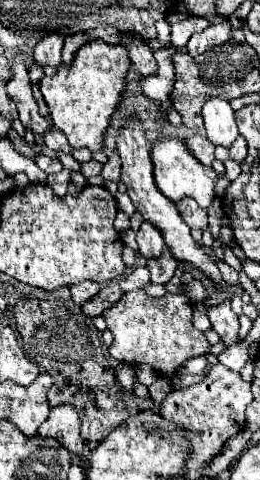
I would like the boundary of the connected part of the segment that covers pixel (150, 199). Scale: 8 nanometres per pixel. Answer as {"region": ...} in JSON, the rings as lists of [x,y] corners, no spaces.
{"region":[[[136,117],[130,119],[130,125],[126,129],[120,131],[118,135],[118,153],[122,159],[122,183],[128,187],[128,195],[134,203],[134,207],[142,213],[144,221],[152,223],[164,237],[164,243],[168,247],[168,251],[172,253],[172,257],[176,261],[182,263],[190,263],[196,269],[200,269],[208,279],[212,279],[216,283],[216,287],[220,287],[222,275],[214,263],[214,259],[210,255],[206,255],[192,239],[190,235],[190,227],[184,223],[184,219],[178,213],[178,207],[170,201],[166,201],[166,197],[162,197],[162,193],[158,193],[158,187],[154,185],[152,179],[152,159],[150,159],[150,149],[148,149],[148,141],[144,139],[144,131],[142,125]]]}

